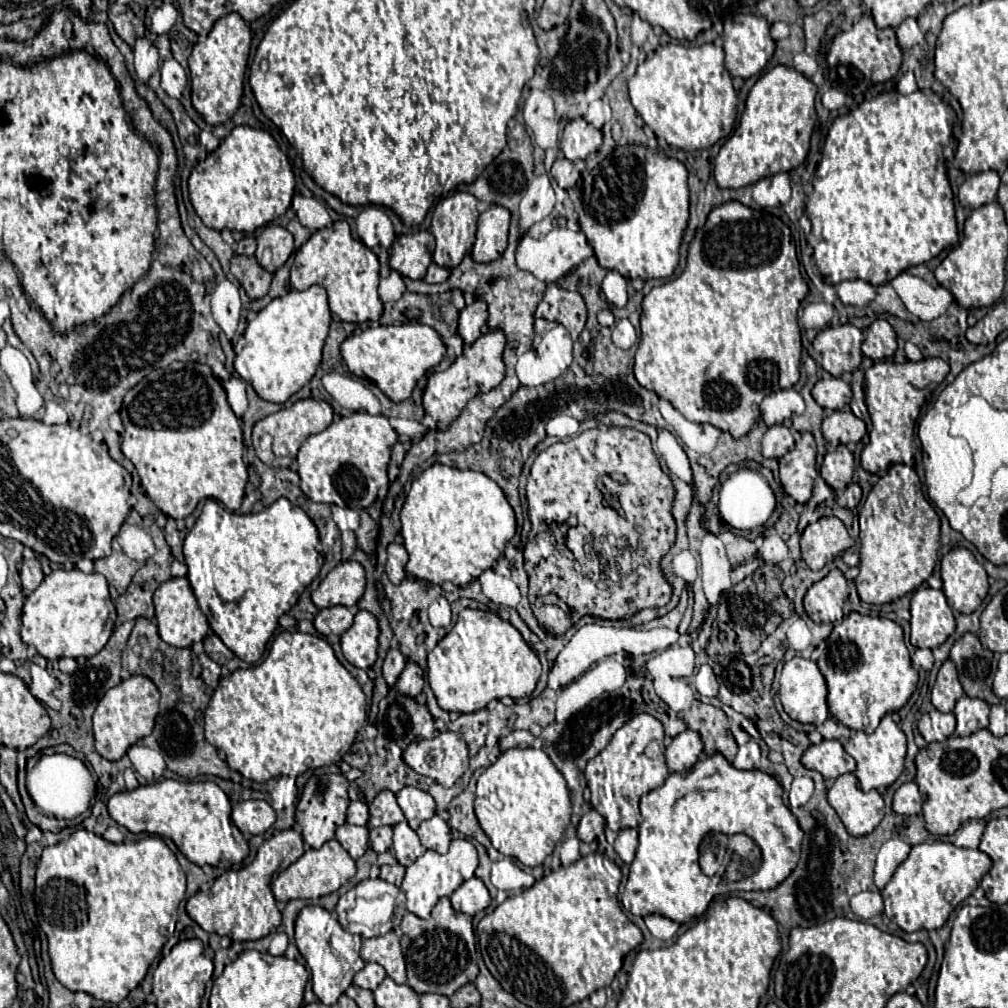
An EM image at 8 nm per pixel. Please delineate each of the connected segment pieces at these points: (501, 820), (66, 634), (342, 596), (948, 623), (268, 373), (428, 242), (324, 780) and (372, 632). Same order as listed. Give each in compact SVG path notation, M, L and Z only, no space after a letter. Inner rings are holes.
M509 749L477 779L475 815L493 847L527 867L549 857L571 823L571 801L565 777L543 749Z
M57 569L25 599L21 639L51 661L61 657L93 657L109 641L115 619L115 605L103 575L83 573L79 569Z
M341 561L335 569L327 573L327 577L311 593L311 599L319 609L333 605L355 607L365 591L365 583L367 579L361 563Z
M919 587L911 597L911 645L937 647L955 631L955 617L943 591Z
M311 285L305 291L289 291L287 295L273 299L253 321L249 321L243 335L245 347L235 357L235 371L243 381L253 385L261 399L285 403L315 375L321 363L329 323L331 311L327 305L327 293L321 285Z
M429 231L399 235L391 247L391 269L409 279L423 279L433 261L435 237Z
M321 773L321 775L311 775L309 781L305 783L305 789L301 793L301 799L297 803L297 813L295 819L301 825L303 839L309 847L319 849L323 843L335 837L335 829L345 823L345 813L349 807L349 795L347 795L349 781L341 773Z
M359 611L353 625L341 635L341 649L345 659L359 667L369 669L377 661L379 649L379 621L369 611Z

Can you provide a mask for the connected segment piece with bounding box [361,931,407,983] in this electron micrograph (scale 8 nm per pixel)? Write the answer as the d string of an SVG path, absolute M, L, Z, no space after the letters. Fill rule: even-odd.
M389 931L387 935L381 935L381 937L365 939L363 947L361 947L361 959L383 965L387 975L395 983L405 983L407 981L405 959L403 959L403 953L401 953L399 935L395 931Z

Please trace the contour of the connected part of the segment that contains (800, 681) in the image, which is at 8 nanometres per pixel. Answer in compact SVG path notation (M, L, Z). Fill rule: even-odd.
M793 657L791 661L785 663L785 667L781 671L779 699L785 707L785 711L789 713L789 717L795 719L795 721L821 725L829 717L829 711L827 711L827 683L825 683L825 677L819 671L817 663L811 661L811 659Z

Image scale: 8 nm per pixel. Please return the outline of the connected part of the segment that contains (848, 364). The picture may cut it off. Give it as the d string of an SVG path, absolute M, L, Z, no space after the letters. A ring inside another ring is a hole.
M847 323L841 327L827 327L817 333L812 346L814 353L809 353L816 364L823 367L833 377L851 373L861 365L863 333Z

